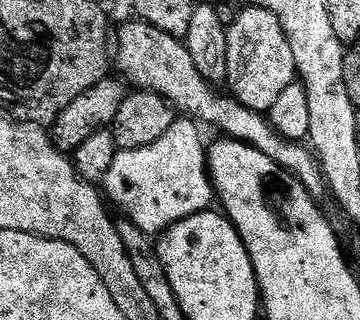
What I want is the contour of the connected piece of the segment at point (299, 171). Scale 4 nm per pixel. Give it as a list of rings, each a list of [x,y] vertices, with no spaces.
[[[133,21],[134,23],[126,23],[122,28],[116,31],[116,47],[118,43],[118,71],[117,74],[131,88],[139,91],[151,91],[164,97],[175,109],[183,116],[189,117],[199,124],[207,123],[210,127],[222,131],[223,136],[239,139],[241,143],[246,143],[249,147],[260,149],[260,153],[264,153],[264,157],[272,157],[272,161],[283,171],[293,175],[295,179],[301,181],[306,187],[306,192],[316,200],[322,201],[327,198],[328,188],[326,178],[322,172],[322,166],[318,160],[318,156],[305,142],[297,139],[286,139],[271,125],[269,118],[263,112],[253,111],[244,105],[240,105],[240,101],[236,101],[234,96],[229,93],[223,93],[221,90],[215,89],[204,77],[200,77],[200,69],[196,69],[191,55],[188,53],[185,42],[176,37],[172,37],[168,33],[164,33],[160,29],[156,29],[151,23],[143,23],[141,21]]]

